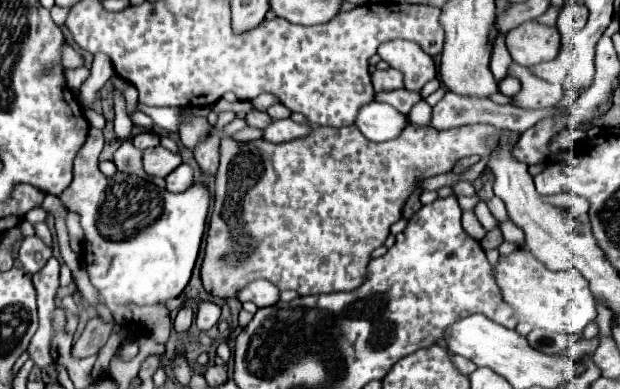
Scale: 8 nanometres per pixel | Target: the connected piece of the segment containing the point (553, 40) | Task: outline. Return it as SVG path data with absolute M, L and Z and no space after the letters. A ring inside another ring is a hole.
M524 22L506 34L506 46L514 62L534 66L558 56L560 32L536 22Z

